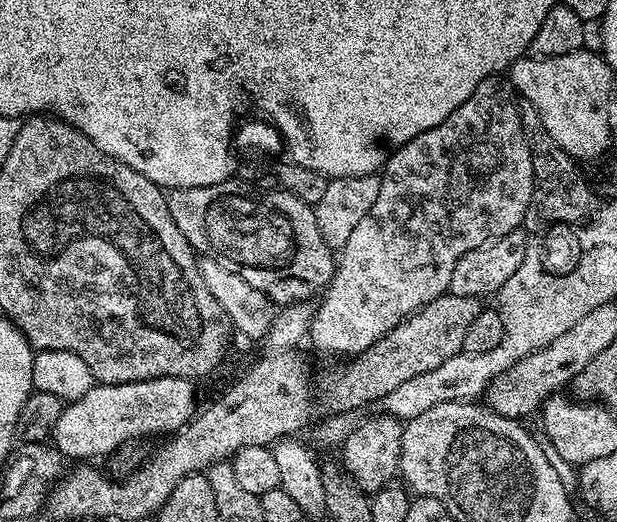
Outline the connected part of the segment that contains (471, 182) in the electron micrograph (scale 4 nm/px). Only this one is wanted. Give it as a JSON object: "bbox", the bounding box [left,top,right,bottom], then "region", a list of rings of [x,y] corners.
{"bbox":[308,77,533,357],"region":[[[501,77],[479,81],[475,93],[471,93],[471,97],[467,97],[467,101],[463,101],[463,105],[459,105],[459,109],[455,109],[455,113],[451,113],[447,121],[439,121],[439,125],[435,125],[435,129],[427,129],[427,133],[419,133],[419,137],[407,141],[407,145],[403,145],[389,156],[389,160],[380,172],[379,197],[375,197],[375,205],[371,205],[371,213],[367,213],[363,221],[359,221],[359,226],[351,232],[351,237],[347,237],[347,241],[339,249],[333,269],[333,279],[317,303],[317,312],[311,321],[308,342],[313,343],[314,349],[322,351],[325,355],[345,355],[344,357],[362,355],[372,343],[379,341],[391,329],[395,329],[395,325],[399,325],[411,313],[435,301],[435,297],[446,294],[451,273],[455,273],[455,265],[459,257],[463,257],[463,253],[471,253],[471,249],[479,249],[479,245],[483,245],[489,239],[516,231],[524,224],[525,214],[533,196],[529,191],[529,162],[532,160],[529,141],[521,128],[519,103],[512,86]]]}

